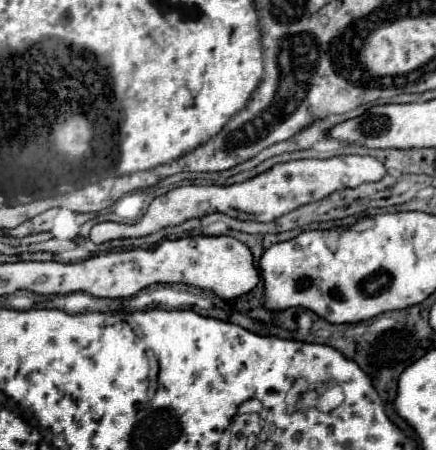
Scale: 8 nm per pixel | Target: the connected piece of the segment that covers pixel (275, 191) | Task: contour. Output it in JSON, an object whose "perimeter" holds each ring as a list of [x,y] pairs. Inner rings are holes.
{"perimeter":[[[346,155],[346,157],[332,157],[332,159],[299,159],[278,163],[270,171],[260,173],[244,183],[218,187],[218,185],[186,185],[176,187],[168,191],[166,195],[156,197],[146,215],[134,223],[96,223],[90,231],[90,239],[94,243],[106,243],[114,239],[126,239],[126,237],[146,237],[150,233],[156,233],[158,229],[180,225],[194,217],[204,217],[208,213],[226,213],[228,217],[236,217],[242,221],[274,221],[306,203],[320,201],[322,197],[328,197],[330,193],[346,187],[358,187],[368,181],[380,181],[388,169],[374,157],[358,157],[358,155]]]}

